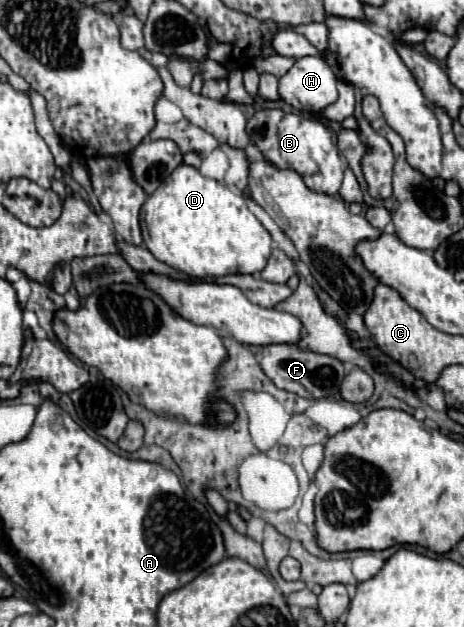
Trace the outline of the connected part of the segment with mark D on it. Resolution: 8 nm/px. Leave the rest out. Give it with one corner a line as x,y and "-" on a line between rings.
181,163
157,189
147,197
140,211
140,226
145,247
163,263
187,273
189,277
221,277
233,273
259,273
271,253
271,235
261,221
247,209
245,197
231,191
219,181
203,177
195,167

